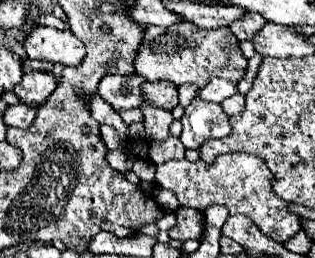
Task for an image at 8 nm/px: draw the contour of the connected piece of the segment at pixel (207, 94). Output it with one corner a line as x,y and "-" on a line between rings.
213,78
207,86
203,86
199,90
199,98
201,100
209,100
209,102
223,102
225,98
237,94
237,82
225,82
223,78

